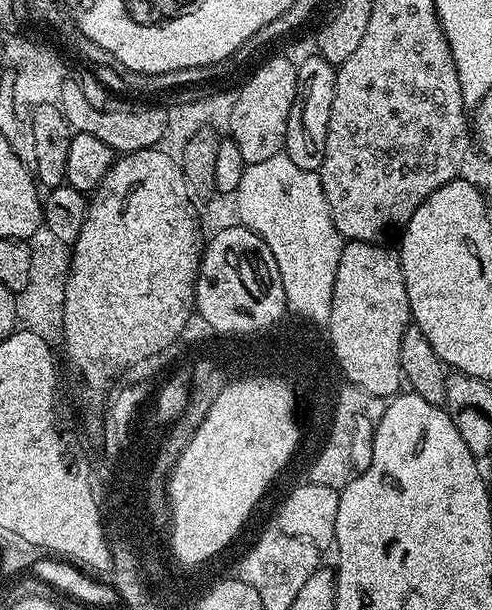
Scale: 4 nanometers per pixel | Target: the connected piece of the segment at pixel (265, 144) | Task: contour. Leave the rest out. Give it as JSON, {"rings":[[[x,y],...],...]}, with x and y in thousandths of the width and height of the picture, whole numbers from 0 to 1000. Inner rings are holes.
{"rings":[[[555,93],[506,126],[492,146],[480,148],[478,175],[461,211],[470,230],[482,236],[500,270],[535,267],[551,254],[573,249],[583,221],[583,195],[600,169],[604,148],[604,107],[579,93]]]}

